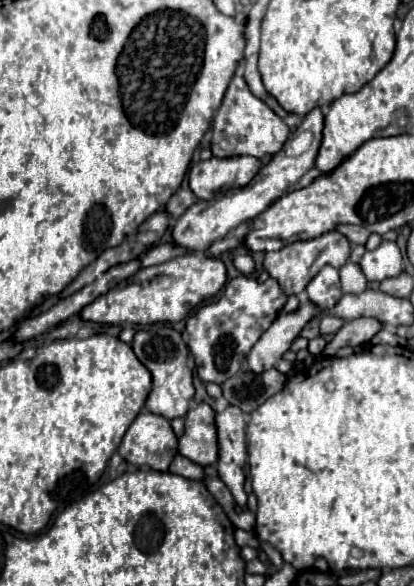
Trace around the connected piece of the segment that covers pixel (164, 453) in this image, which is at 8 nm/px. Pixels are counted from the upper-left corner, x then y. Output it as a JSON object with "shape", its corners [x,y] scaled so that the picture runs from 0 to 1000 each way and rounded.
{"shape":[[[343,701],[309,729],[285,773],[329,797],[372,797],[377,804],[406,804],[415,780],[425,776],[430,749],[411,729],[411,718],[391,708]]]}

